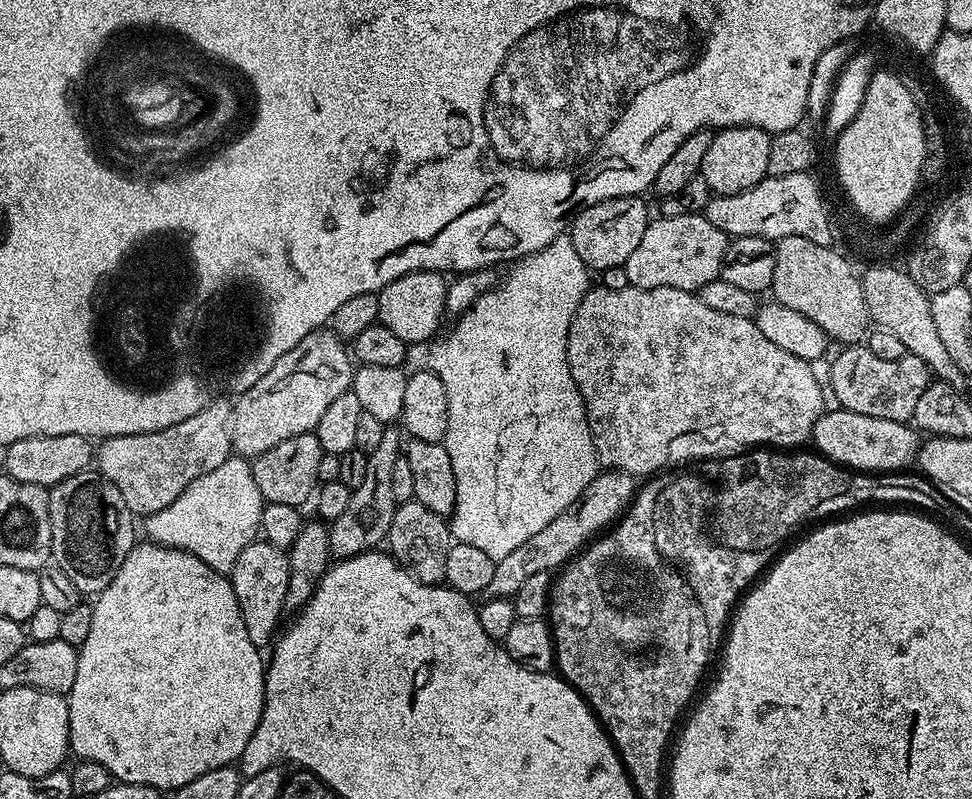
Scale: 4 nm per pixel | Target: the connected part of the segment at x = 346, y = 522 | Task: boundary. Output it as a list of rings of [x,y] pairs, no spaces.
[[[392,426],[385,427],[382,443],[375,450],[367,452],[366,475],[362,486],[352,489],[346,511],[337,520],[331,521],[328,537],[333,557],[357,556],[379,549],[387,541],[390,522],[394,522],[397,506],[393,489],[394,462],[398,462],[402,455],[401,433],[396,433],[396,430]]]

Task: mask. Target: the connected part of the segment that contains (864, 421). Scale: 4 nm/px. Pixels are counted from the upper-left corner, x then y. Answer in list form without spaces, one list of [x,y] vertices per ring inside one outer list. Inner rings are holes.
[[[825,412],[818,418],[812,431],[811,443],[819,455],[827,456],[833,464],[843,466],[865,474],[896,474],[907,469],[908,463],[915,461],[918,456],[918,432],[915,427],[902,421],[887,421],[886,418],[872,418],[864,414],[837,414]]]

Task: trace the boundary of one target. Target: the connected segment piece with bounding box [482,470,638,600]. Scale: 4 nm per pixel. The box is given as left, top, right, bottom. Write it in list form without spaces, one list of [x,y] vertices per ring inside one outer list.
[[[615,470],[597,471],[596,477],[573,504],[566,506],[554,522],[538,530],[522,546],[516,547],[506,558],[496,561],[496,569],[490,583],[482,593],[484,600],[512,598],[528,579],[543,572],[555,573],[573,559],[591,541],[599,537],[609,526],[616,524],[629,508],[638,489],[637,481],[628,472]]]

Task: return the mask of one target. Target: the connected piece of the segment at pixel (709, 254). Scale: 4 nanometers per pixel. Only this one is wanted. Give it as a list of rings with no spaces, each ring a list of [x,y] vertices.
[[[703,214],[698,216],[660,216],[649,219],[642,242],[626,258],[624,269],[629,285],[634,288],[677,288],[699,293],[706,282],[720,279],[720,267],[730,238]]]

